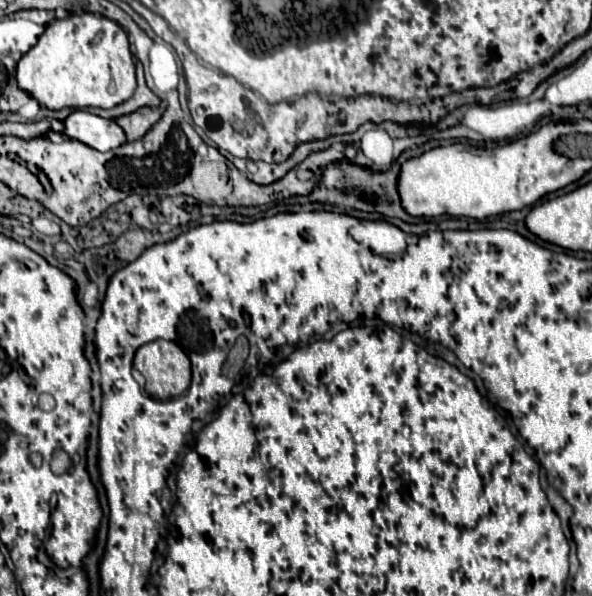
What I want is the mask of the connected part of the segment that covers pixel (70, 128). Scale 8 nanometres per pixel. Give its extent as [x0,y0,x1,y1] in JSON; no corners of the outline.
[65,111,127,151]

